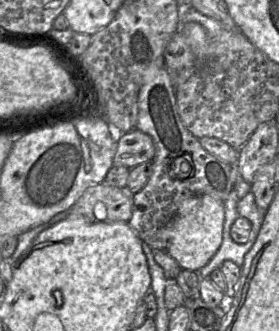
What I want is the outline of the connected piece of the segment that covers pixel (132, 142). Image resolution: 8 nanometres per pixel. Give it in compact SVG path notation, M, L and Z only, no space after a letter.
M133 129L124 133L118 141L113 165L125 166L131 169L142 163L152 161L154 155L155 146L152 138L138 129Z

